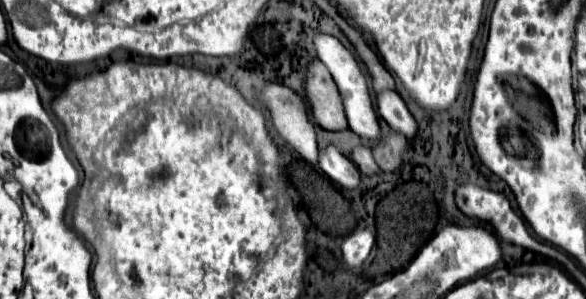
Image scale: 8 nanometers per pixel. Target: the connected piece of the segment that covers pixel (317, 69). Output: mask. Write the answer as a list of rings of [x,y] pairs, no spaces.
[[[315,61],[305,77],[305,89],[311,101],[315,121],[327,131],[349,129],[339,89],[321,61]]]

